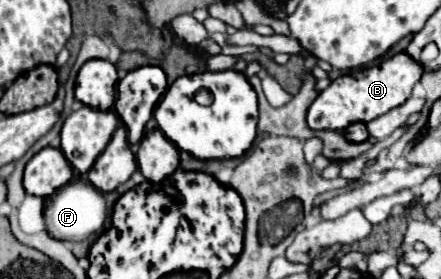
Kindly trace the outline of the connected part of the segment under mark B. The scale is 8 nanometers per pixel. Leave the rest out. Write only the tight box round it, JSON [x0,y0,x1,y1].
[306,54,422,132]

